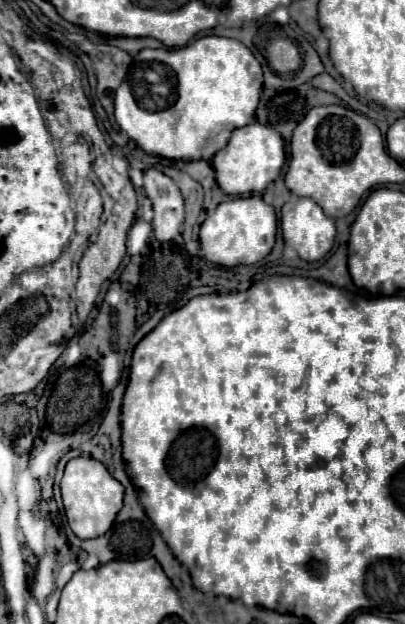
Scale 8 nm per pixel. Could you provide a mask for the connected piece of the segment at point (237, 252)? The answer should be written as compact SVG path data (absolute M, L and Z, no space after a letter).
M259 196L235 198L221 202L211 216L201 224L201 250L205 258L219 266L237 266L237 264L255 264L263 260L273 244L277 232L277 216L273 206L265 204Z

